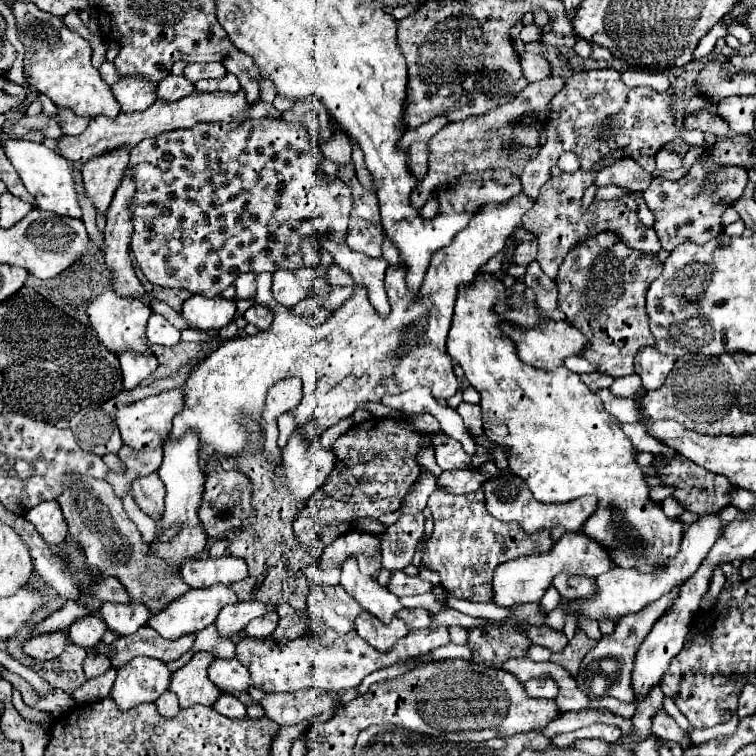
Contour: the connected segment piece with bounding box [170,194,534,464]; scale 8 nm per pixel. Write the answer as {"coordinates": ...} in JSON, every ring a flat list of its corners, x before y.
{"coordinates":[[520,194,512,200,508,200,506,204,488,204,482,210,478,210,474,214,472,222,468,224,468,228,460,230,456,234,456,240,450,246,438,250,436,256,432,256,430,268,428,268,422,288,420,288,422,292,418,296,414,296,404,284,404,266,402,264,390,266,386,272,386,292,388,292,392,312,386,318,380,318,378,312,372,308,372,304,368,304,366,292,360,286,356,286,352,298,348,302,344,302,344,306,340,310,336,310,328,322,324,322,320,326,316,326,312,322,312,318,292,316,288,310,284,310,284,306,278,304,278,310,274,312,274,322,270,324,268,330,258,332,256,336,220,342,218,348,214,352,210,352,196,366,196,370,192,372,192,376,188,376,188,380,184,384,186,408,174,416,176,426,170,432,170,438,178,440,188,430,194,430,200,438,200,452,206,446,212,448,212,456,204,454,202,464,208,464,210,460,222,462,228,458,236,458,250,444,248,424,254,422,260,428,264,428,264,424,266,424,266,420,262,416,266,392,278,380,284,380,290,376,296,376,302,380,304,396,296,408,288,410,288,414,294,416,298,428,306,430,308,442,318,440,330,426,352,416,362,404,366,404,366,402,380,404,380,400,386,394,400,394,400,392,406,392,414,386,428,386,436,400,440,400,440,398,448,400,460,388,456,374,454,374,452,358,446,352,446,336,448,336,448,328,450,328,450,320,452,320,452,312,454,312,454,300,456,300,458,286,468,284,474,278,474,274,478,272,478,268,484,266,498,250,504,248,504,240,514,232,514,228,520,226,524,212,530,210,532,206,534,206,534,200,528,198,526,194]]}

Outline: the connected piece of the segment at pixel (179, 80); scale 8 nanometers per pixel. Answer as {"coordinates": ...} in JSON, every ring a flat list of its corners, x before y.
{"coordinates":[[170,74,166,80,162,80,158,84,156,96,158,96,158,100,164,100,164,102,176,102,180,98,186,98,192,92,194,92,194,84,192,82,188,82,184,76]]}

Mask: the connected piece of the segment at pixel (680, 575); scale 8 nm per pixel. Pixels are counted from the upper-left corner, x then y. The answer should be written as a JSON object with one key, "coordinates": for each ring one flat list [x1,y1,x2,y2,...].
{"coordinates":[[718,512,702,514,694,524,684,528,680,550,678,550,676,556,672,556,672,560,666,560,664,564,656,566,652,572,638,572,638,568,614,566,604,576,596,578,598,590,596,590,594,596,584,598,584,600,570,600,568,608,572,608,576,614,582,612,582,614,586,614,594,620,624,616,624,614,630,614,630,612,640,612,644,606,652,604,654,600,658,600,660,596,664,596,672,588,676,588,676,584,682,586,694,574,696,568,704,562,704,556,708,554,712,544,716,544,722,530,724,530,724,522,720,520]]}

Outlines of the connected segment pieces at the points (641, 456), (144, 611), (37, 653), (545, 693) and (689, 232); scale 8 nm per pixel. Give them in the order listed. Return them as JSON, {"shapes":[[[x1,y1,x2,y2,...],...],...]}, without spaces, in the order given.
{"shapes":[[[639,452,636,455,636,461,640,465,642,471,645,474,648,474,652,477,656,477,656,472,654,470,650,470,650,465,651,462,655,459,655,454,649,453,649,452]],[[106,602,100,608,100,616,106,620,108,628,114,630,118,636,128,636,146,624,146,620,150,618,150,612,144,604,138,604,138,602,130,602,126,606]],[[50,632,44,636,34,636,30,642,24,644,24,652,34,660,52,660,62,654,68,642,66,632]],[[550,676,544,678,532,678,528,682,524,682,524,688,528,692,528,696,532,698,554,698,560,692,560,686,556,680,552,680]],[[704,160,696,162,690,168,690,172,678,182,654,178,646,190,646,204,656,218,654,230,660,236,662,248,672,252,678,244,684,242,706,244,708,240,716,238,722,232,720,224,722,208,726,208,730,202,740,198,748,182,750,178,746,178,744,168,712,166,708,162,704,164]]]}

